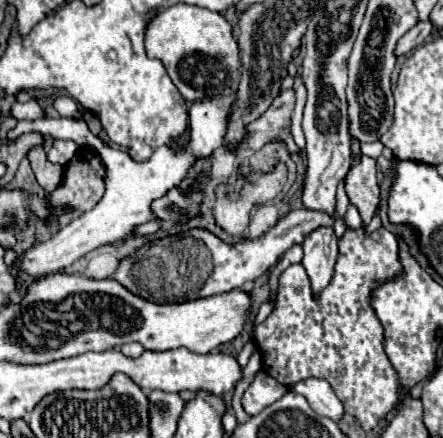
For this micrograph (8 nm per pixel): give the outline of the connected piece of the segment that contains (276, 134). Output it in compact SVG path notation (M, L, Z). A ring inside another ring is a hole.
M282 90L282 94L272 102L266 114L252 124L248 124L248 136L240 142L240 148L260 150L268 142L284 142L288 152L298 152L298 146L290 134L290 116L294 110L294 90Z

